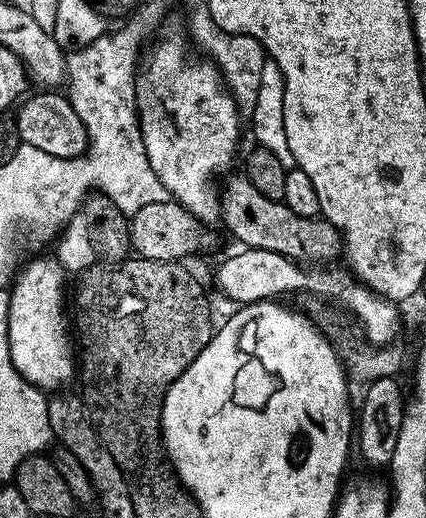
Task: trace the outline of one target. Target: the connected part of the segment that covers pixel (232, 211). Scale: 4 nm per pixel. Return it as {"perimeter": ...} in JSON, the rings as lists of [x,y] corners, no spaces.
{"perimeter":[[[245,173],[233,175],[225,180],[227,183],[224,183],[224,190],[220,195],[222,200],[220,223],[242,242],[239,244],[243,248],[268,249],[303,265],[330,265],[337,255],[339,258],[343,254],[342,233],[327,219],[300,217],[300,213],[292,213],[292,209],[288,209],[286,203],[264,197],[264,193],[260,193],[260,189],[252,185],[252,181]]]}

